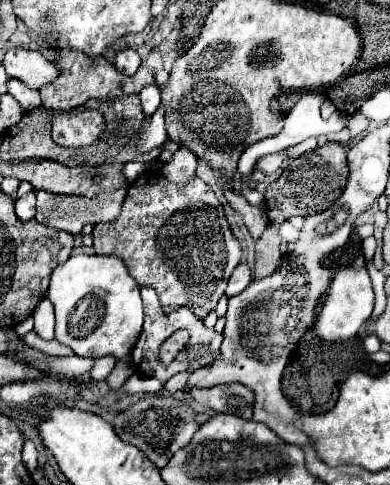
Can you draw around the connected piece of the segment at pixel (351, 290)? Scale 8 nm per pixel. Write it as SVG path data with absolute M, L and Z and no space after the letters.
M352 266L338 268L328 288L328 294L324 296L324 302L312 332L324 340L350 340L358 334L358 328L370 318L372 310L374 310L374 290L372 290L368 270L366 268L354 270Z

